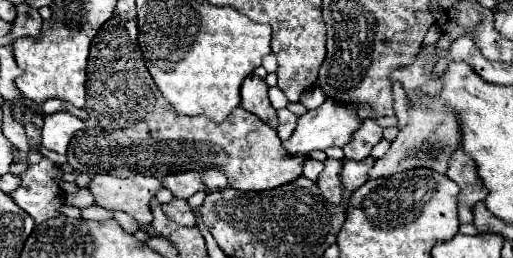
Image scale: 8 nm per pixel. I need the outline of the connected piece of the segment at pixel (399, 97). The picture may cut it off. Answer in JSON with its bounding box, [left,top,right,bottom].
[392,83,408,129]

